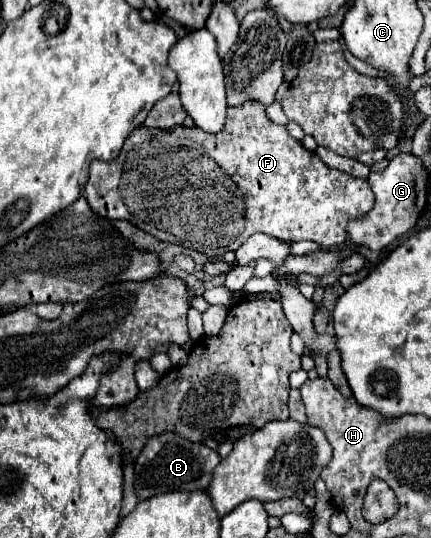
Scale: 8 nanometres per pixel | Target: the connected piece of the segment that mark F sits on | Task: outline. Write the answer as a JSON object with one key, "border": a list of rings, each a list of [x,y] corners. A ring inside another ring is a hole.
{"border":[[[250,100],[246,104],[228,108],[228,118],[226,118],[226,128],[218,134],[208,134],[202,132],[200,128],[192,126],[192,128],[184,128],[184,126],[174,126],[172,130],[158,130],[158,128],[146,128],[140,126],[136,128],[130,138],[126,140],[126,144],[120,150],[120,156],[112,162],[102,162],[102,160],[94,160],[90,164],[90,178],[88,184],[84,188],[86,192],[86,200],[88,204],[94,208],[94,212],[98,212],[100,216],[106,216],[108,220],[128,220],[132,224],[136,224],[138,228],[142,228],[144,232],[156,236],[162,242],[170,242],[170,244],[180,244],[184,248],[192,248],[196,252],[202,252],[208,258],[222,258],[228,250],[238,250],[252,234],[256,232],[264,232],[270,234],[278,240],[284,242],[294,242],[294,240],[312,240],[316,244],[320,244],[322,248],[330,248],[330,246],[338,246],[342,242],[346,242],[346,226],[350,220],[354,220],[356,216],[364,216],[372,206],[374,206],[374,192],[368,184],[368,180],[362,178],[354,178],[346,172],[338,172],[328,168],[318,156],[316,152],[310,152],[302,146],[300,140],[292,138],[286,130],[286,126],[278,126],[274,122],[268,120],[264,106],[258,104],[256,100]]]}

